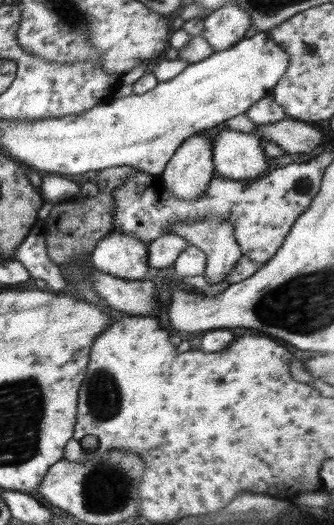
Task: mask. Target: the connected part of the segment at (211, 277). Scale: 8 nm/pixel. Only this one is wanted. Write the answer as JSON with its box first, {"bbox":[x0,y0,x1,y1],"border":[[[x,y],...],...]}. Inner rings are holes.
{"bbox":[169,217,243,285],"border":[[[210,217],[196,223],[178,223],[169,234],[187,239],[206,257],[204,279],[210,285],[223,282],[243,257],[233,237],[234,225],[226,221],[212,221]]]}

